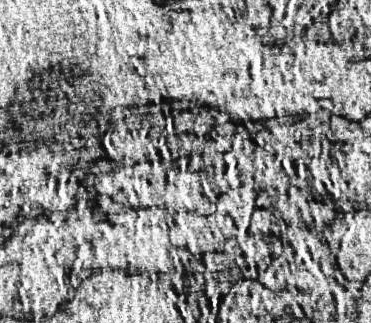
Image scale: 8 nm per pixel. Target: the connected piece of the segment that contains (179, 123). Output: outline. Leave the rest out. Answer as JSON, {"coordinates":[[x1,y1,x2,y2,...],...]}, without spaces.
{"coordinates":[[179,113,175,117,175,131,177,133,185,133,185,131,191,131,193,127,193,115,191,113]]}

